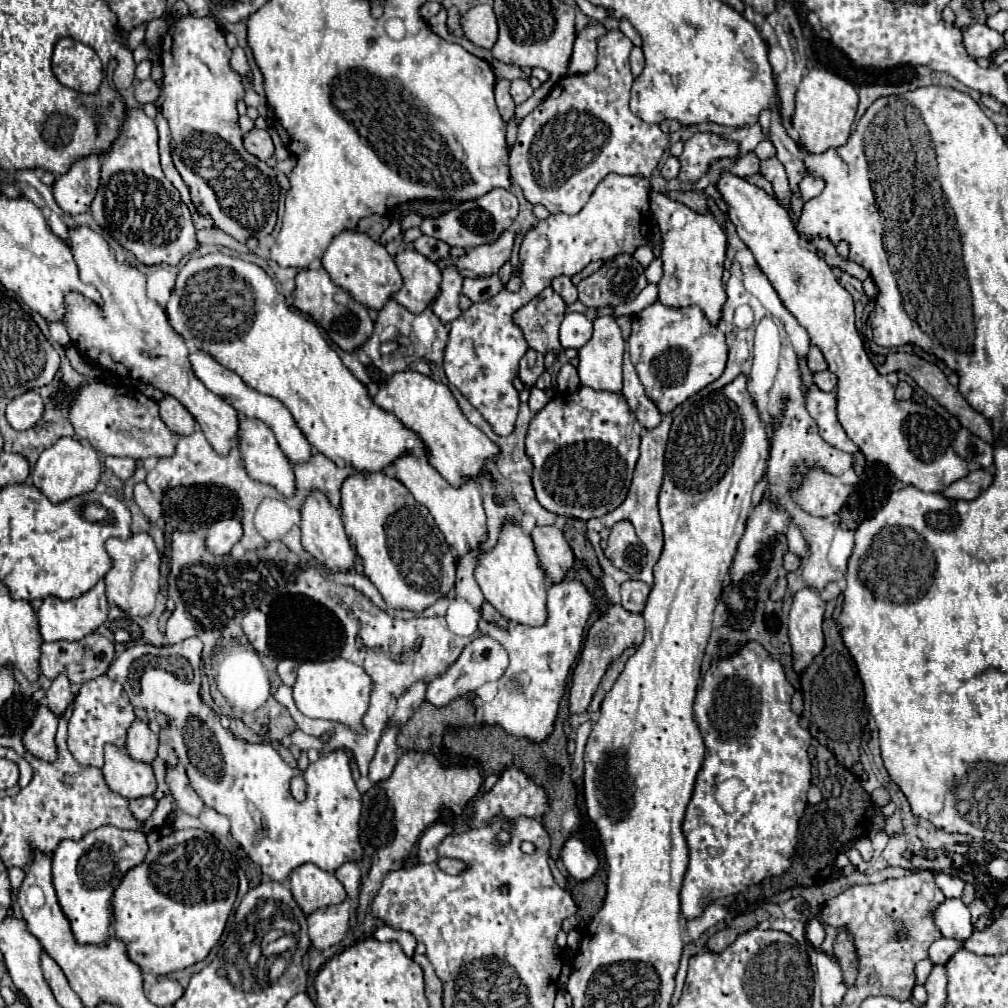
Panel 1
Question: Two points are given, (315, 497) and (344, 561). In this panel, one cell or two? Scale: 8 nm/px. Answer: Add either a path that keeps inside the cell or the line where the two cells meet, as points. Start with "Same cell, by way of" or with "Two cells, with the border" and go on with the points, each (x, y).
Same cell, by way of (316, 520), (343, 554)

